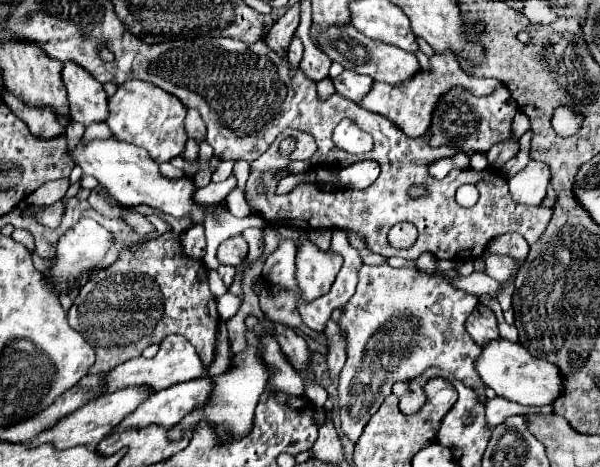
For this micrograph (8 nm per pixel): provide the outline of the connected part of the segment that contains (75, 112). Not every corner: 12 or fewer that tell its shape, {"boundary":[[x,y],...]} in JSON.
{"boundary":[[81,65],[61,79],[73,121],[107,119],[107,95]]}

